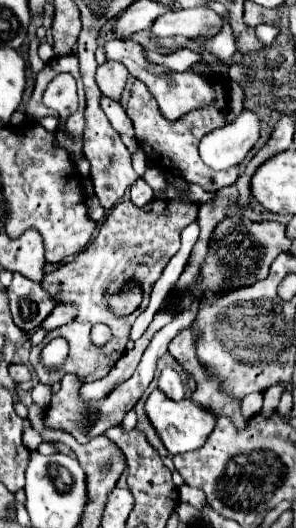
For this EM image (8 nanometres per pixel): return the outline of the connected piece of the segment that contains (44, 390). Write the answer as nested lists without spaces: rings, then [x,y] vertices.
[[[37,383],[31,391],[33,395],[33,403],[37,403],[39,407],[45,407],[49,403],[49,395],[51,395],[51,385],[45,385],[45,383]]]

